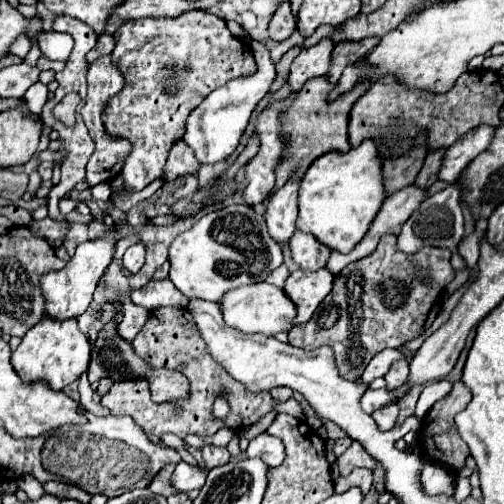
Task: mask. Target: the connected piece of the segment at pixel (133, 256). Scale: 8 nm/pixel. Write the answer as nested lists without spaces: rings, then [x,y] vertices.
[[[136,242],[124,254],[124,268],[128,272],[136,274],[144,266],[144,256],[146,256],[146,244],[144,242]]]

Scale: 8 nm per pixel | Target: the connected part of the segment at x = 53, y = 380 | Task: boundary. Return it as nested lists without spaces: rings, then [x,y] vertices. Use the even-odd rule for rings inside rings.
[[[42,318],[36,326],[32,326],[24,338],[18,350],[12,352],[12,364],[22,374],[24,380],[46,380],[54,390],[64,390],[68,384],[72,384],[82,372],[86,372],[90,362],[90,344],[88,336],[78,328],[78,320],[54,320],[54,318]]]

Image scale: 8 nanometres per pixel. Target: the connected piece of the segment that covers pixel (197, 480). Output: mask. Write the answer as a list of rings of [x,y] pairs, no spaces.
[[[178,464],[176,470],[174,470],[174,476],[172,476],[172,484],[180,490],[180,492],[190,492],[194,486],[202,488],[204,480],[206,480],[206,470],[200,468],[200,466],[182,466]]]

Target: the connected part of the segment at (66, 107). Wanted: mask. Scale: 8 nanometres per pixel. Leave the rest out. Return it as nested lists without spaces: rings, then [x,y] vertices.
[[[60,102],[54,106],[54,116],[64,124],[64,126],[74,126],[74,108],[78,102]]]

